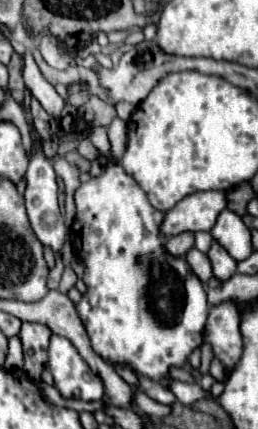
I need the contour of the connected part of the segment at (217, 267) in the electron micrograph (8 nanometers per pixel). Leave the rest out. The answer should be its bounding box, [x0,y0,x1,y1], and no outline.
[207,240,237,280]

